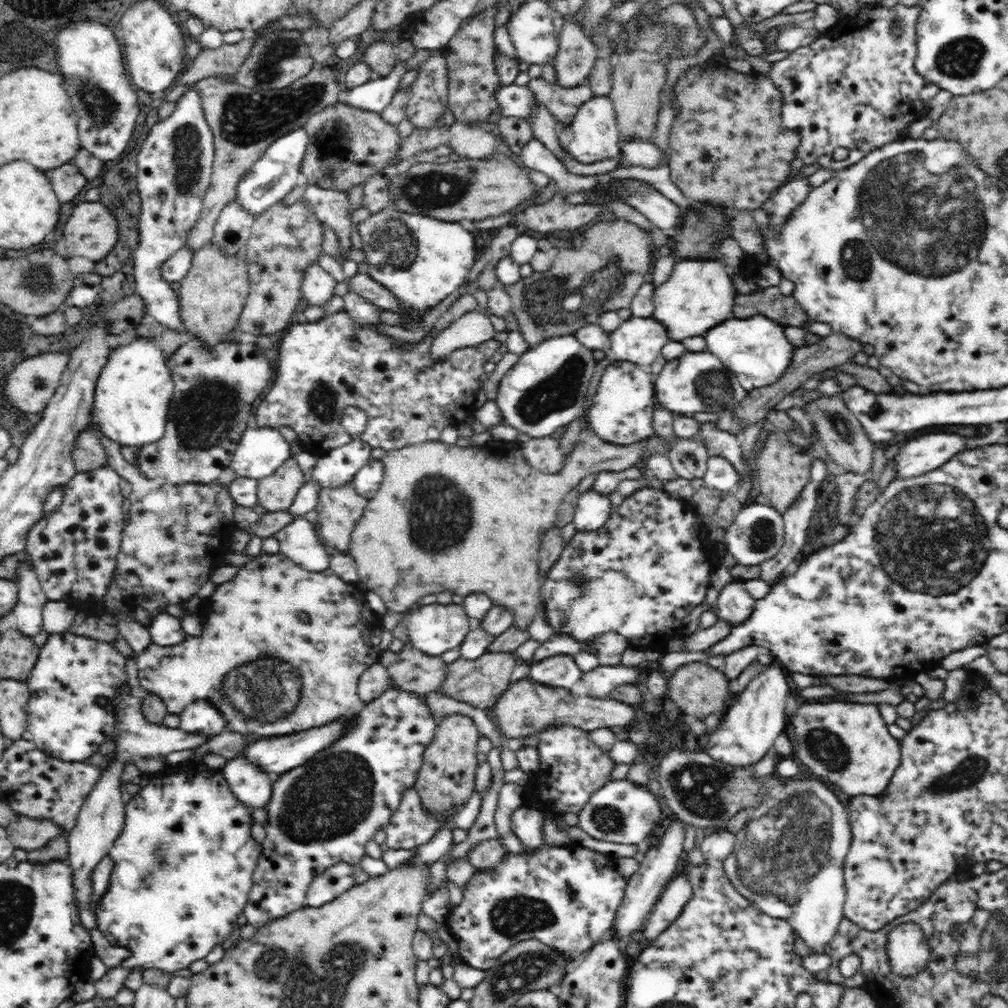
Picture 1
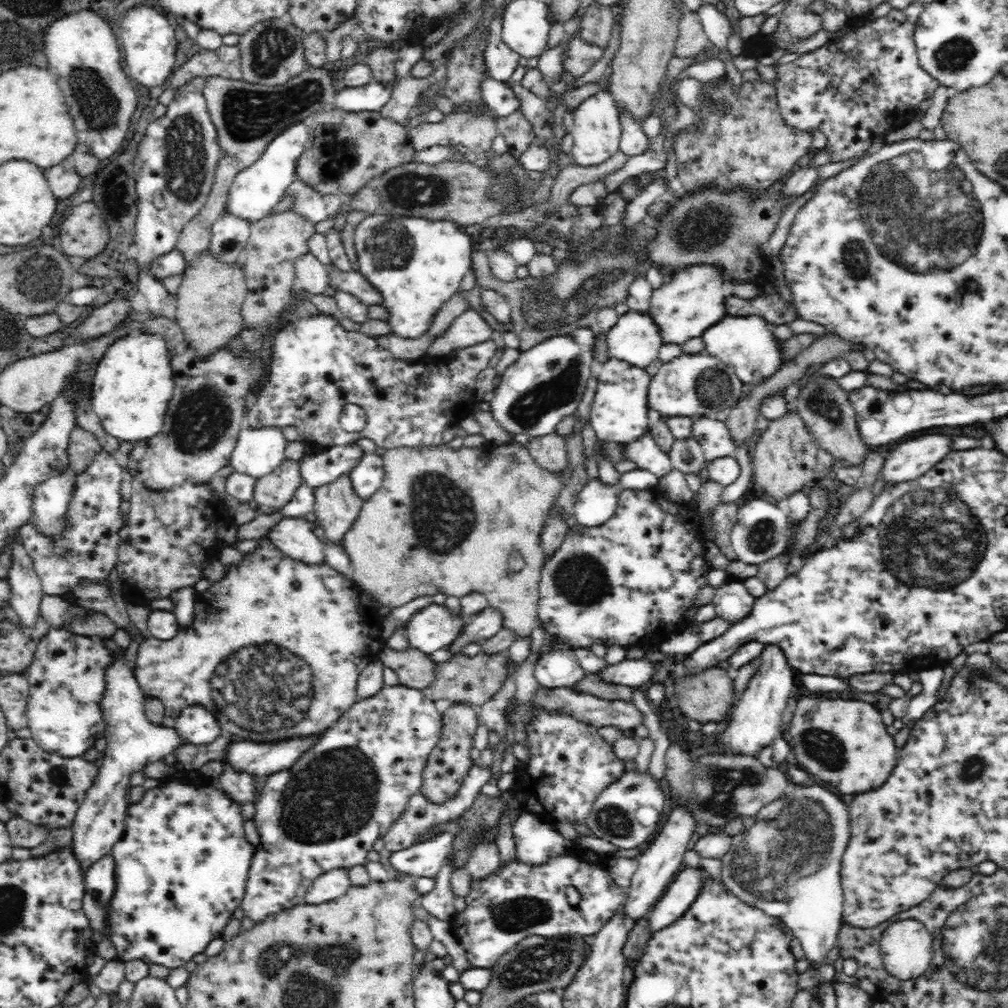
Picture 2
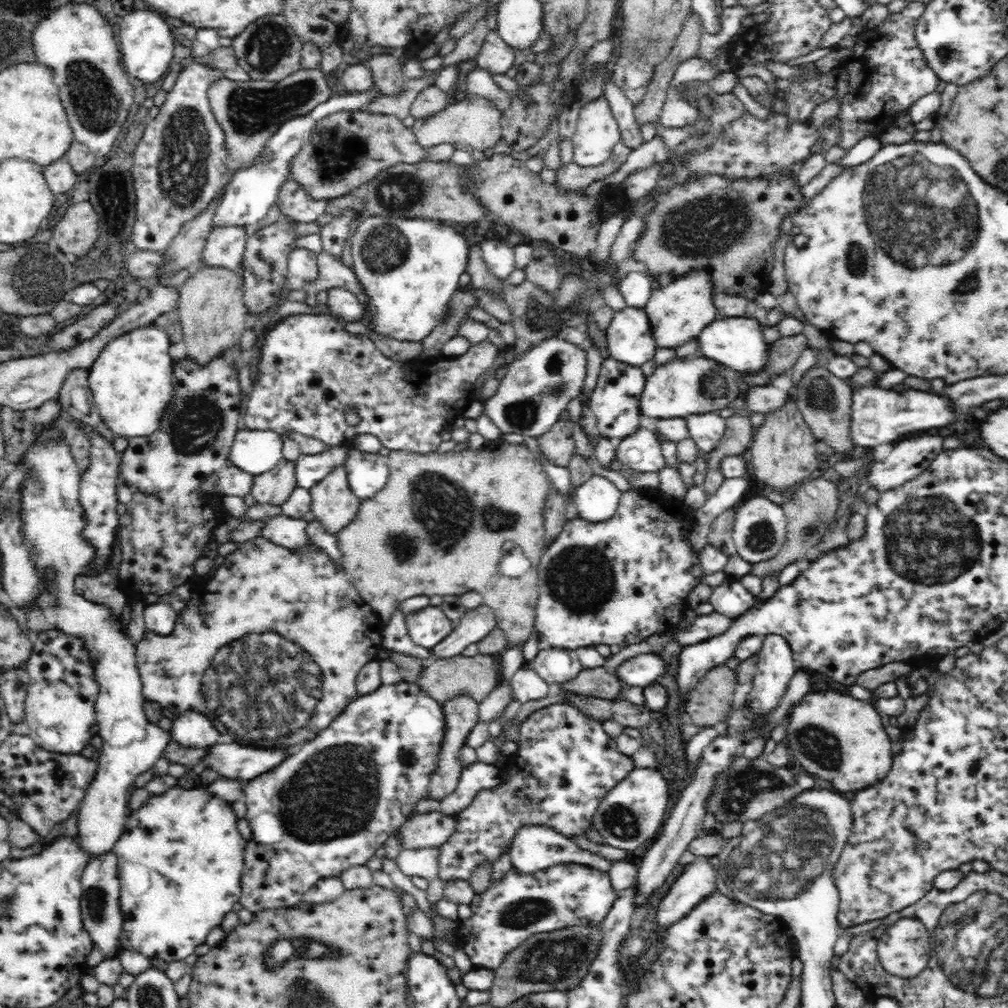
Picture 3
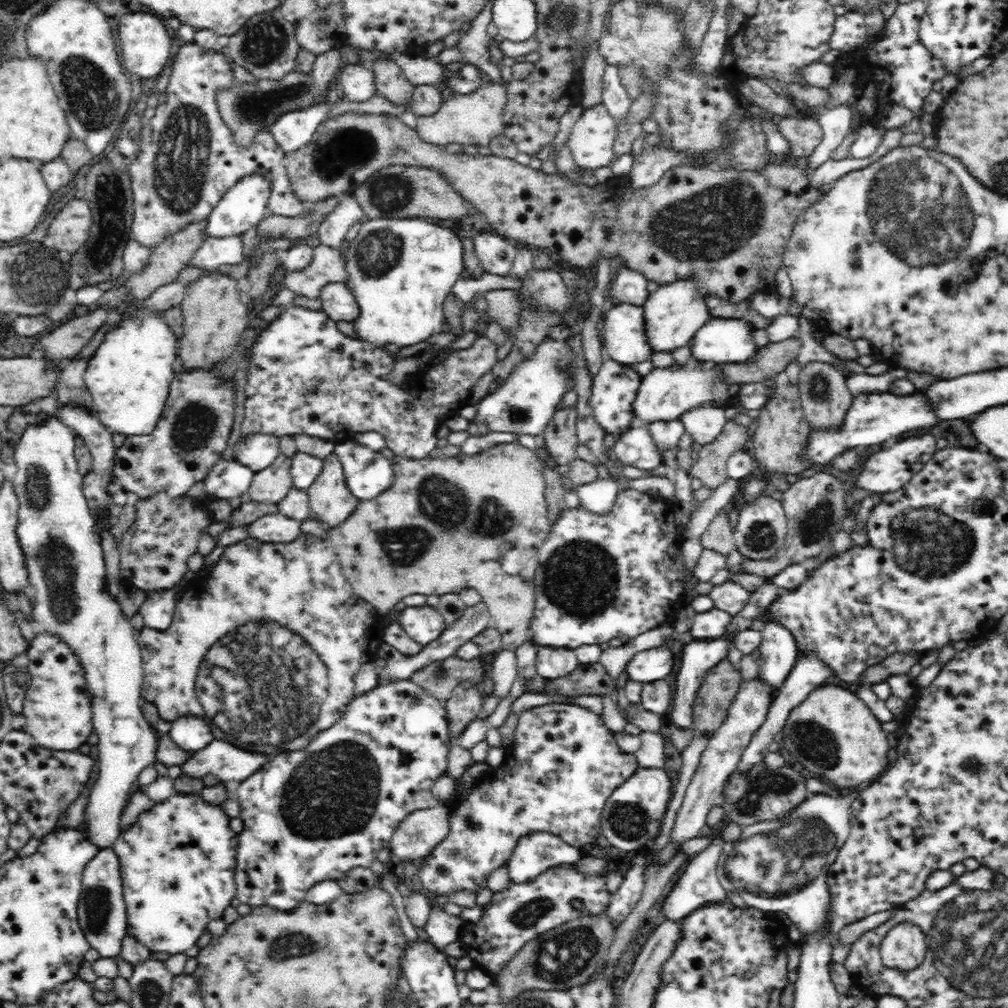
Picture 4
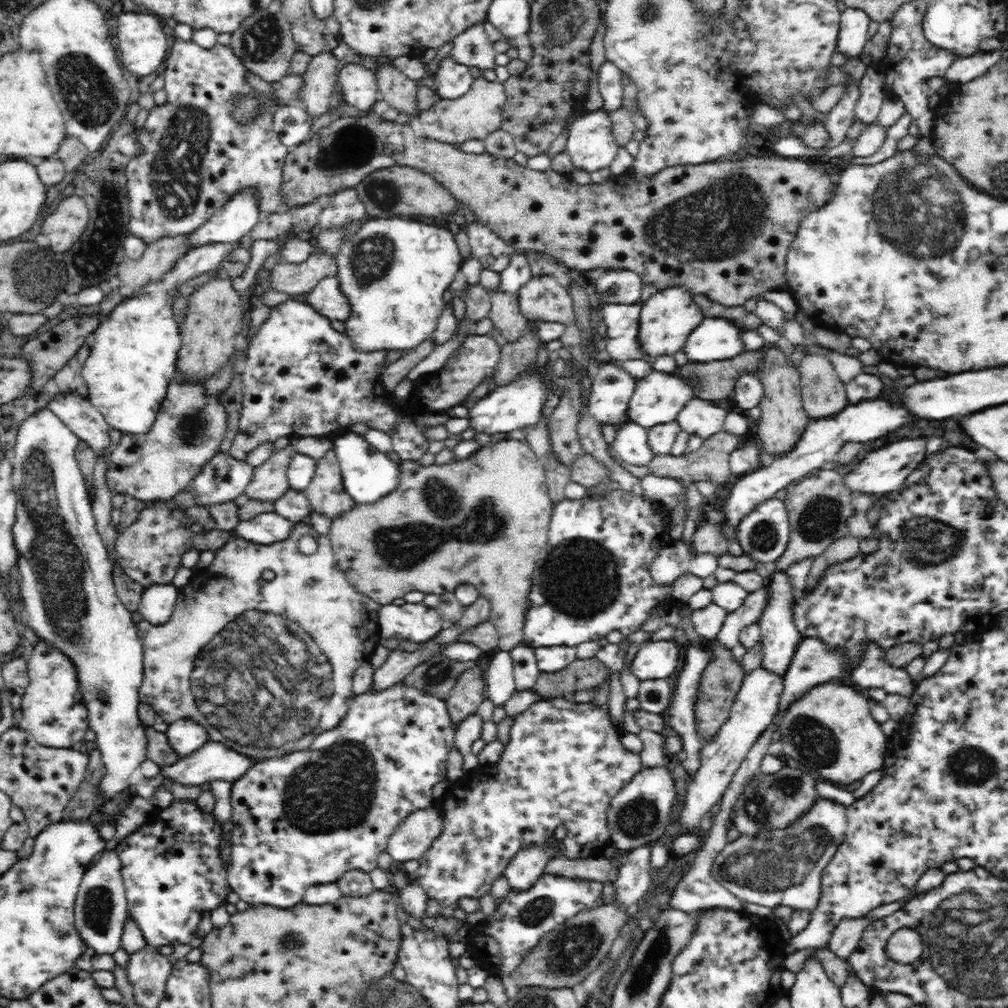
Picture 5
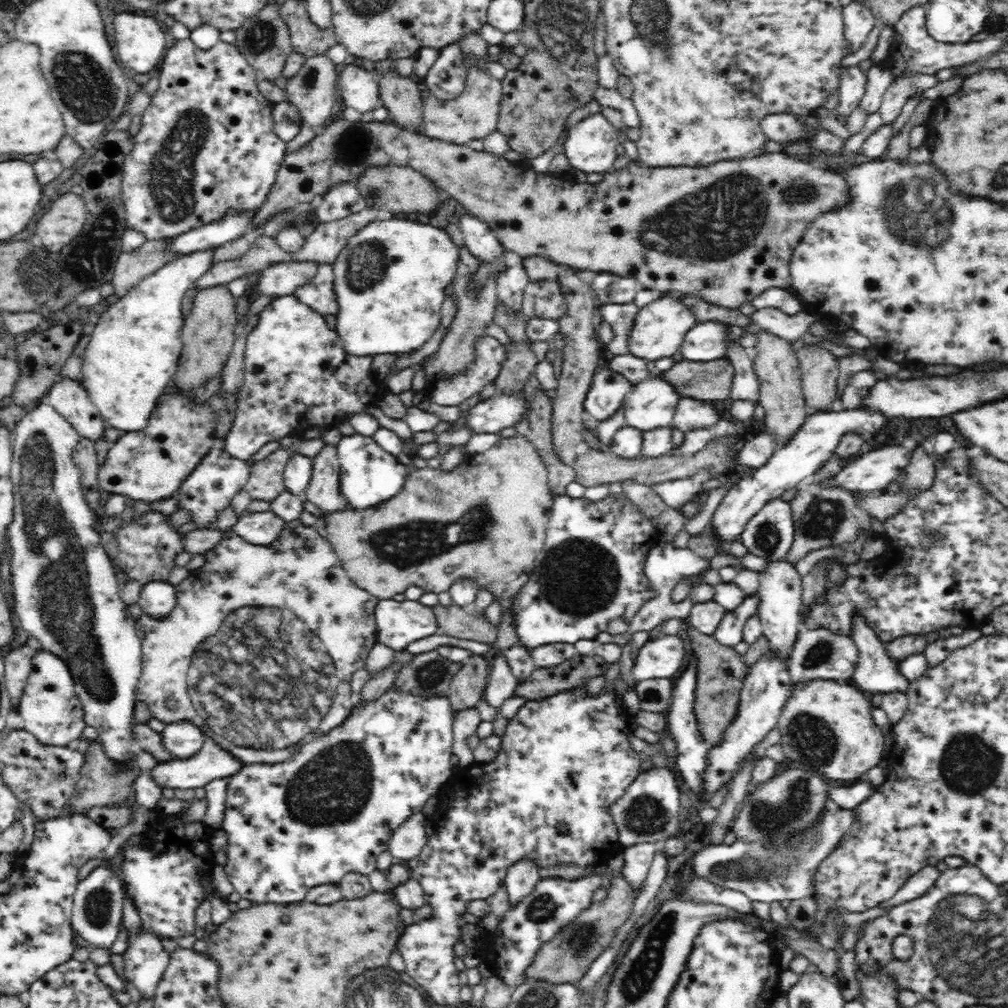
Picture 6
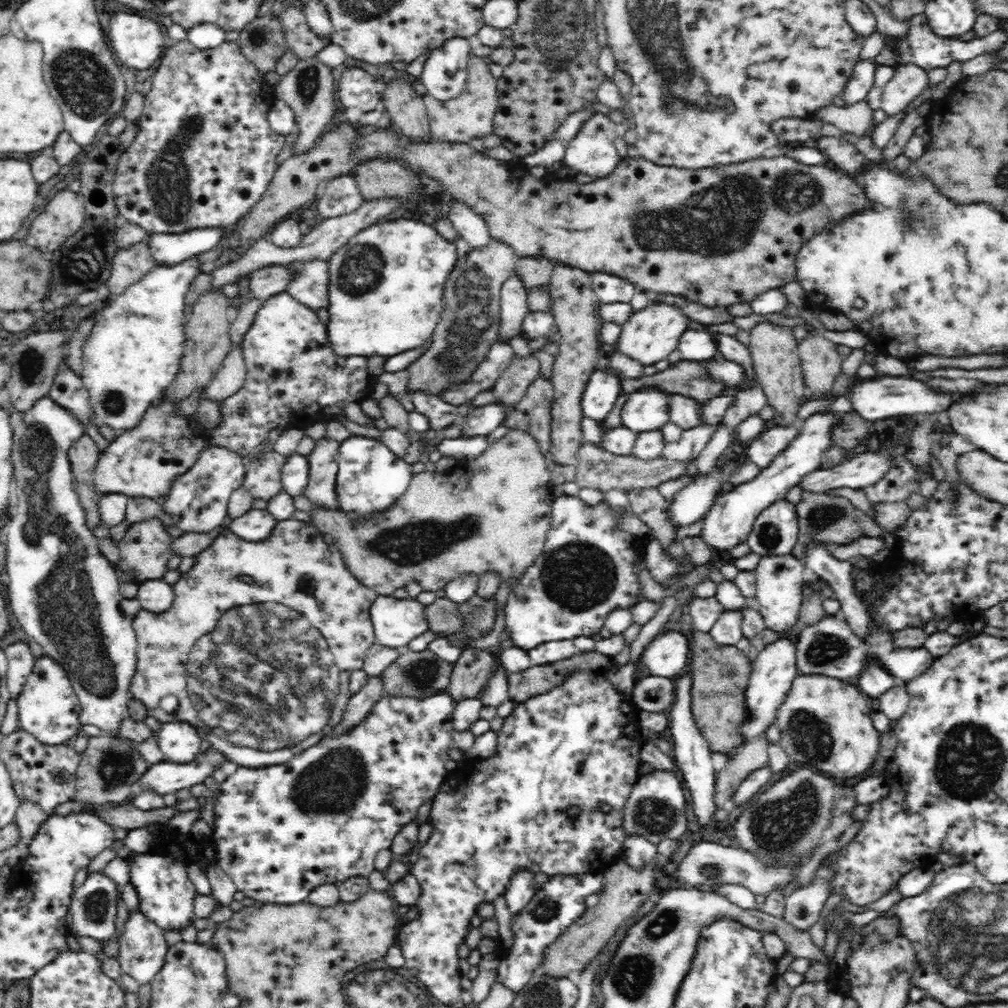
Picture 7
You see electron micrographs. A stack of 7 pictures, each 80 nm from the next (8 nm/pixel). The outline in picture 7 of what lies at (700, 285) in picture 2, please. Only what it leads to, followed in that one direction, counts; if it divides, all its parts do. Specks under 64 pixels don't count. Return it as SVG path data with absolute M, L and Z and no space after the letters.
M652 302L644 309L632 312L628 320L621 324L620 336L610 351L627 356L642 366L652 366L660 360L667 359L672 350L676 350L678 340L682 332L688 328L689 322L689 318L684 316L679 308L662 302Z

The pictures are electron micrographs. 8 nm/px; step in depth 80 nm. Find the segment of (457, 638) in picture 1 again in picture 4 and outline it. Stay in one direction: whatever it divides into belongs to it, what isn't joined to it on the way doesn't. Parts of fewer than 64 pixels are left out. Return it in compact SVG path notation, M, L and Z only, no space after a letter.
M406 605L403 609L390 609L384 616L384 625L397 624L412 640L421 645L436 640L448 626L434 607Z

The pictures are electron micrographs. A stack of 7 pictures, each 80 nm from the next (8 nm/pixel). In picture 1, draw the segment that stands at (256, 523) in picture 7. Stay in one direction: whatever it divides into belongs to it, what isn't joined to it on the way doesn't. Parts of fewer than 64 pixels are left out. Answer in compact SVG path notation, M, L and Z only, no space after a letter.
M294 517L273 537L278 540L280 554L309 571L329 568L331 552L322 544L317 527L304 518Z

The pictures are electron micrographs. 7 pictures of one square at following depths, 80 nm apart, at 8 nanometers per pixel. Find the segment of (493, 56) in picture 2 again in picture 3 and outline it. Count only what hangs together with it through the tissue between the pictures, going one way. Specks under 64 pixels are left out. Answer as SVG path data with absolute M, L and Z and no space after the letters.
M496 30L490 31L481 51L473 57L476 65L490 74L505 74L514 65L516 50L510 47Z

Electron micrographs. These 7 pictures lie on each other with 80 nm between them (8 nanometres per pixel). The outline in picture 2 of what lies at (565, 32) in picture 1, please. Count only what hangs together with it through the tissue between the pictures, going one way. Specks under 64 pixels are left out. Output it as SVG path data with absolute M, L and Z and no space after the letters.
M576 31L568 42L568 48L564 50L562 60L564 70L572 72L577 78L583 77L592 65L604 58L604 49L600 45L582 42Z

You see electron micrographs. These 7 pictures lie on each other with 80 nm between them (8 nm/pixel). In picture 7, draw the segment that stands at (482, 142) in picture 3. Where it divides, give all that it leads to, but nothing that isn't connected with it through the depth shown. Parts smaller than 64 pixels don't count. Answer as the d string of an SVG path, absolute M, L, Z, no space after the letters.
M473 56L469 60L469 70L469 80L456 98L442 102L432 95L422 96L430 123L431 136L435 140L465 143L469 138L484 138L487 134L493 133L492 117L497 109L495 89L497 79L492 76L482 57Z

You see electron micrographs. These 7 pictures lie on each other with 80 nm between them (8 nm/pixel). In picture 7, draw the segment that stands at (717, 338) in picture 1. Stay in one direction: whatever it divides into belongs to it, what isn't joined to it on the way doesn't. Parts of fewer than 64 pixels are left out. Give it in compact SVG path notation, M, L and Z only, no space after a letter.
M708 325L697 329L687 328L679 340L678 352L682 354L684 361L703 361L718 353L716 338Z

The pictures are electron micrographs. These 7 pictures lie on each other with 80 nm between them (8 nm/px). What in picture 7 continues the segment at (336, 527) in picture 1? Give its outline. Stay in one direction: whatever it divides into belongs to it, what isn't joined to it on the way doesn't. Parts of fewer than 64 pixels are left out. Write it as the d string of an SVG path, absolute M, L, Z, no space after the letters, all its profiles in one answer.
M318 438L312 452L306 456L309 464L308 484L304 495L314 505L336 509L336 476L341 443L332 438Z

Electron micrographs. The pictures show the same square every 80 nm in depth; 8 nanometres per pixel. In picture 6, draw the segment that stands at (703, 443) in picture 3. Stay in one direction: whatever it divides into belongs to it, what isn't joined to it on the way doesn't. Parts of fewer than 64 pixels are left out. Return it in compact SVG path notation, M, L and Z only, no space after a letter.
M680 397L674 410L672 426L681 432L710 428L722 419L713 403L695 398Z

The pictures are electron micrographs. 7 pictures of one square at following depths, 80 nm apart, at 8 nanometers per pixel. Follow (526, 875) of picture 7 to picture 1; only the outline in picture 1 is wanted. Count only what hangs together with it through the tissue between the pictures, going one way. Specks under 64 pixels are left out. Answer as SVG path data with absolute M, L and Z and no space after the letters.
M517 805L511 817L511 830L520 840L525 854L534 854L542 850L542 846L550 847L544 833L545 820L545 815L539 809Z

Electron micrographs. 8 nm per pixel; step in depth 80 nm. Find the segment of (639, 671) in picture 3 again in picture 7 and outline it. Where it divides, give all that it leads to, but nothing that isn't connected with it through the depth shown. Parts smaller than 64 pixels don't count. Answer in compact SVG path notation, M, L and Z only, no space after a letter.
M670 631L652 640L645 648L642 659L652 675L664 678L678 677L688 666L690 640L680 631Z

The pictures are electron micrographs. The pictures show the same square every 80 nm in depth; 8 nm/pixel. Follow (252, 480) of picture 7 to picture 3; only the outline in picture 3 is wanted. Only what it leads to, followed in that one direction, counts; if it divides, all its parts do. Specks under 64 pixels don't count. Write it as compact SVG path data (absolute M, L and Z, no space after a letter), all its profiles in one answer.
M283 457L270 470L257 474L253 479L250 496L257 503L280 506L297 488L294 467L295 462Z

